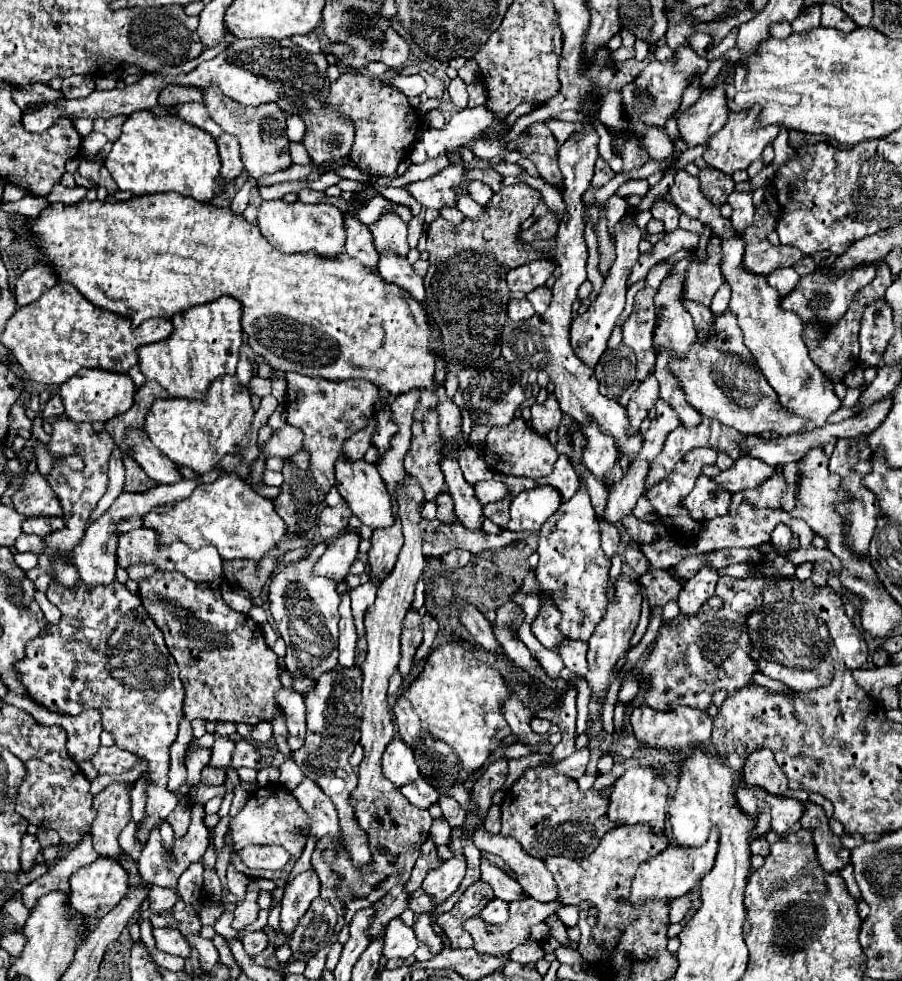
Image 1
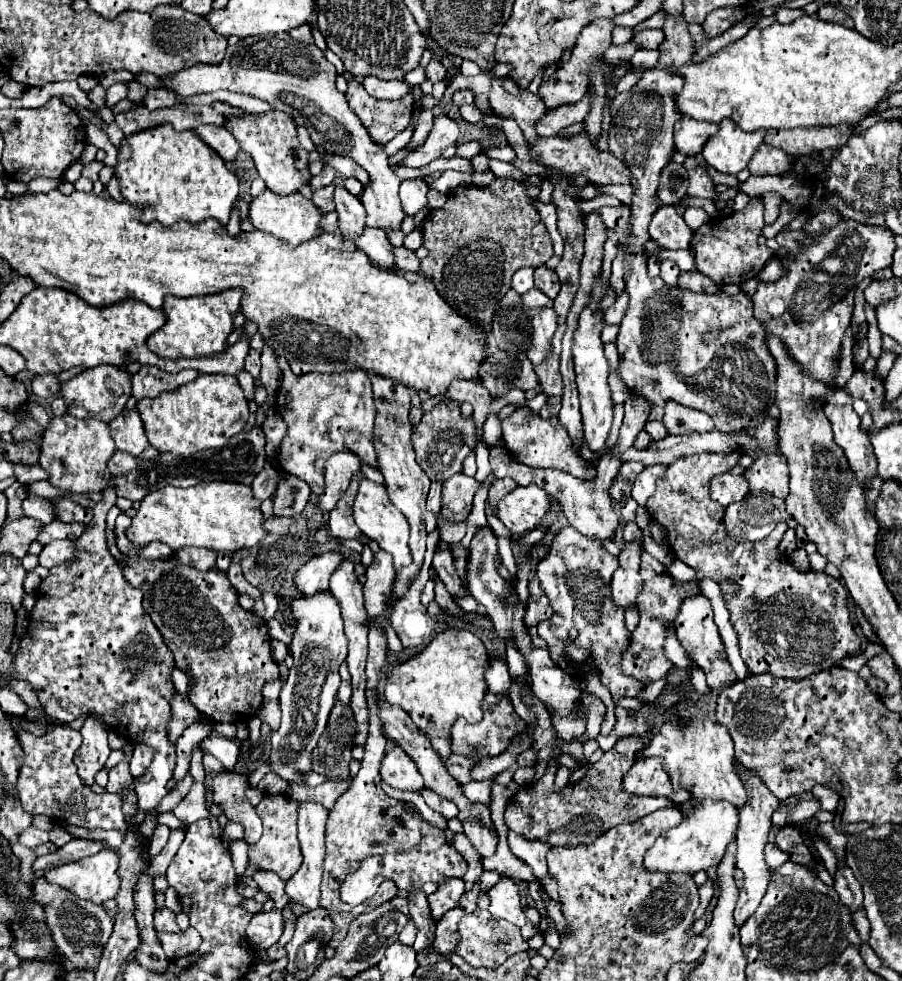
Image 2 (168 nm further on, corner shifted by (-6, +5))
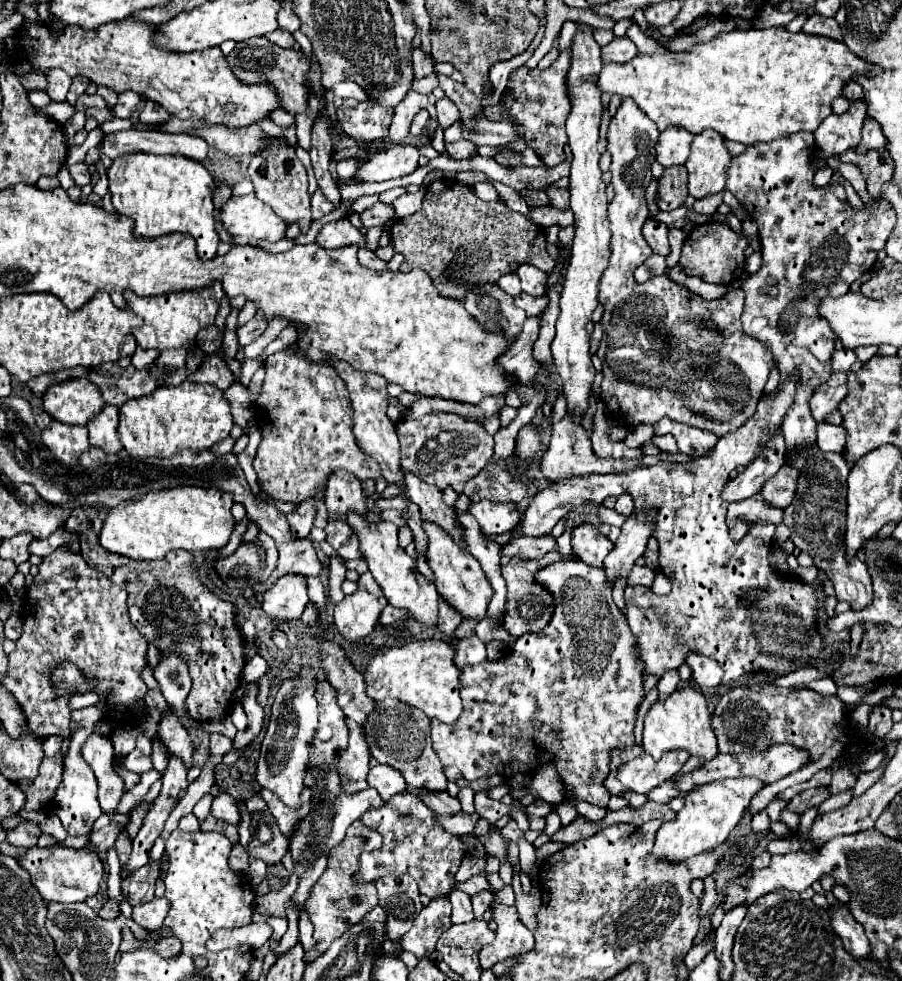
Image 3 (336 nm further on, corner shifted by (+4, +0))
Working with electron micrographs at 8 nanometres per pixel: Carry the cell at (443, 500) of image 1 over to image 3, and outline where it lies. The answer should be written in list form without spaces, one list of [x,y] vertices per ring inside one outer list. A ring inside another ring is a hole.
[[[439,600],[439,622],[437,626],[441,628],[443,634],[453,636],[453,630],[459,626],[461,622],[461,614],[455,608],[449,608],[449,604],[445,604],[443,600]]]

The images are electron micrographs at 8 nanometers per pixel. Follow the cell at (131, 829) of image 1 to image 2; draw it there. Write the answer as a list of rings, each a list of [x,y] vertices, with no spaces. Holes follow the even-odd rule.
[[[124,759],[112,767],[112,769],[109,769],[108,783],[105,788],[101,788],[94,783],[91,786],[91,790],[99,794],[106,792],[106,790],[109,793],[121,794],[125,791],[126,787],[132,786],[134,778],[130,774],[128,761],[128,759]]]

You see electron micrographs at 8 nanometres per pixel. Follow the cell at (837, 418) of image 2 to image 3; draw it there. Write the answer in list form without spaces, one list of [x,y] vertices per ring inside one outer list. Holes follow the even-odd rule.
[[[833,372],[833,376],[817,388],[815,396],[809,400],[809,408],[813,412],[813,418],[823,424],[831,412],[835,412],[841,404],[841,400],[847,394],[847,374],[845,372]]]

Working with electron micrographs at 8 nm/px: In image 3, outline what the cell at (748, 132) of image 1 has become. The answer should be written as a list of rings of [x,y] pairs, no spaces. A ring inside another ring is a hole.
[[[705,130],[695,136],[691,154],[685,162],[689,170],[689,194],[703,198],[725,188],[729,160],[733,154],[725,146],[725,138],[715,130]]]

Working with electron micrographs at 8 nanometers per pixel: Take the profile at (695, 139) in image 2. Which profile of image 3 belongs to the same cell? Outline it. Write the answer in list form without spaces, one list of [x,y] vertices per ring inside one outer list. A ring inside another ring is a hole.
[[[673,126],[665,128],[655,146],[657,162],[661,162],[665,168],[685,164],[691,142],[693,142],[693,134],[685,132],[685,128],[673,128]]]

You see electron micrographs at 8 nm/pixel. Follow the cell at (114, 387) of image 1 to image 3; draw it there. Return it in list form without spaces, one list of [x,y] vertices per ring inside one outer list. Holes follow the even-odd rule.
[[[87,378],[65,380],[43,394],[43,410],[63,424],[85,426],[105,406],[101,392]]]

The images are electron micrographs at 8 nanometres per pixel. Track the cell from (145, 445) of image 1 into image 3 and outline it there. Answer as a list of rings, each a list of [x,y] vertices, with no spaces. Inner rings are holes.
[[[105,406],[101,414],[87,424],[91,446],[107,454],[117,454],[119,450],[123,450],[121,440],[117,438],[117,424],[119,424],[119,408]]]

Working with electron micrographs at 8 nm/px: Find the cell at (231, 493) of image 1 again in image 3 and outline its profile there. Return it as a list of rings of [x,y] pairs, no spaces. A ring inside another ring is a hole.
[[[173,488],[149,492],[141,500],[125,500],[111,508],[99,542],[105,550],[133,560],[161,560],[167,552],[183,548],[191,552],[209,552],[227,546],[235,528],[231,514],[233,496],[217,488]]]

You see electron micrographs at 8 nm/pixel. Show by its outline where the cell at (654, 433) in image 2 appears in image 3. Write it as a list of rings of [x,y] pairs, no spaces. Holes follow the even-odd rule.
[[[671,434],[664,436],[654,436],[652,439],[654,443],[661,451],[668,453],[677,453],[679,452],[677,442]]]

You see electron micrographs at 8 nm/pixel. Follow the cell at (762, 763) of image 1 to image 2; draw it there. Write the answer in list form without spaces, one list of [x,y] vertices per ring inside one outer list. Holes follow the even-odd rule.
[[[749,777],[745,781],[745,791],[747,791],[747,803],[743,805],[743,811],[739,809],[739,831],[737,831],[737,857],[735,857],[735,867],[743,871],[745,875],[745,883],[741,887],[741,895],[735,907],[735,925],[741,927],[759,907],[767,885],[771,881],[771,869],[763,859],[763,847],[767,845],[767,835],[771,831],[771,813],[779,807],[779,799],[775,799],[775,795],[771,795],[771,791],[767,791],[765,783],[759,777]]]

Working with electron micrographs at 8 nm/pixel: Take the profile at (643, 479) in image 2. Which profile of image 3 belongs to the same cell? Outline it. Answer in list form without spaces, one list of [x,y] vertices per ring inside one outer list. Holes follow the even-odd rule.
[[[621,494],[621,496],[617,498],[615,510],[621,512],[621,514],[625,514],[625,516],[631,516],[631,512],[633,512],[633,498],[631,498],[629,494]]]

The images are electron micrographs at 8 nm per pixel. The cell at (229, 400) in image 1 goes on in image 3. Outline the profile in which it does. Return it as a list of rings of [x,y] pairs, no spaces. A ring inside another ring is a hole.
[[[183,382],[179,386],[159,386],[155,392],[141,396],[137,400],[127,400],[119,408],[119,438],[123,448],[131,456],[139,458],[169,458],[177,456],[183,450],[189,450],[193,454],[209,450],[219,440],[225,440],[233,428],[233,416],[229,410],[229,402],[223,396],[223,392],[213,384],[195,384],[195,382]]]

